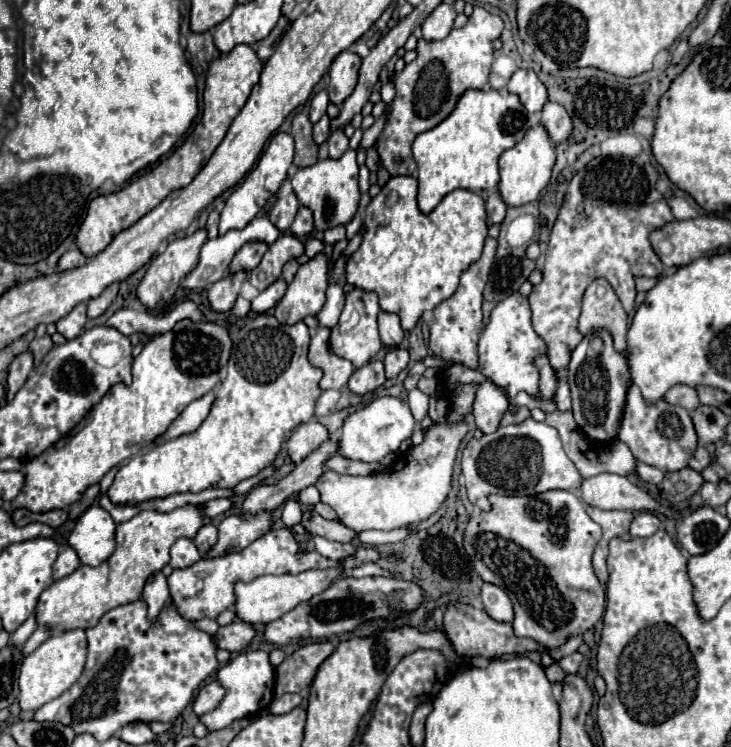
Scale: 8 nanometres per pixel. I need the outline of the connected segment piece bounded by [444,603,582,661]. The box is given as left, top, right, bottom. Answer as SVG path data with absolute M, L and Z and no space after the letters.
M452 603L446 613L444 613L444 629L448 639L452 641L456 653L460 657L476 657L476 655L484 655L488 659L496 657L496 655L512 655L512 653L524 653L524 651L540 651L540 653L548 653L554 661L560 661L566 655L572 655L580 645L582 645L582 637L570 637L562 647L556 649L546 649L544 645L538 645L532 639L518 639L512 631L510 623L498 623L492 617L486 615L486 611L474 609L470 605L456 605Z

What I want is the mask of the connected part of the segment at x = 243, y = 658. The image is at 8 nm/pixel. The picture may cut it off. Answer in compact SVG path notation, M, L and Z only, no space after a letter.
M264 651L240 653L238 657L230 659L226 665L222 665L218 669L218 683L224 685L224 689L226 689L222 703L214 711L200 717L200 721L208 727L208 731L220 731L220 729L228 727L230 723L234 723L236 719L252 717L260 709L270 705L270 701L274 697L274 667L268 661L268 653L264 653Z

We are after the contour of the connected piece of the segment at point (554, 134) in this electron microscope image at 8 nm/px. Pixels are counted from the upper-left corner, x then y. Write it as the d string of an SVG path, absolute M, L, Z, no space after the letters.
M550 101L542 109L540 123L546 127L550 139L554 141L554 145L566 141L572 133L572 119L566 113L566 109L562 105L556 105L556 103L550 103Z

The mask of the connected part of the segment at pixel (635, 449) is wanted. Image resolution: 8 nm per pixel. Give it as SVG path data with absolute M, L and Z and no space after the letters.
M632 385L628 389L626 409L624 409L622 425L618 431L618 439L630 447L636 461L658 467L664 473L680 471L680 469L688 467L688 461L698 447L698 439L696 439L696 431L694 431L690 413L686 409L670 405L666 401L646 405L640 389L636 389L636 385Z

